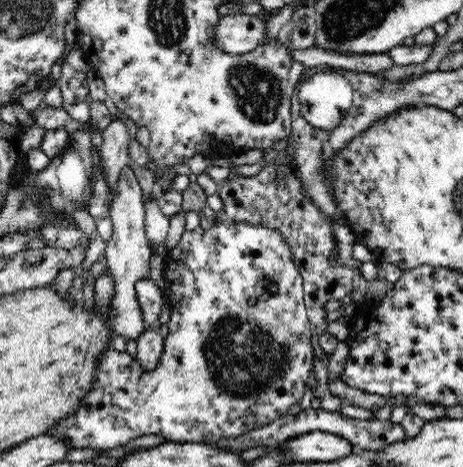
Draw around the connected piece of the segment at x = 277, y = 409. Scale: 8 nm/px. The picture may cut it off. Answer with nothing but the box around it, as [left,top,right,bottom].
[45,220,317,451]

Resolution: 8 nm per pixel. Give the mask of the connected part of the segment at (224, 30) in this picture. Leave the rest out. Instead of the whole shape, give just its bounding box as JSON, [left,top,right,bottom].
[213,12,268,54]

